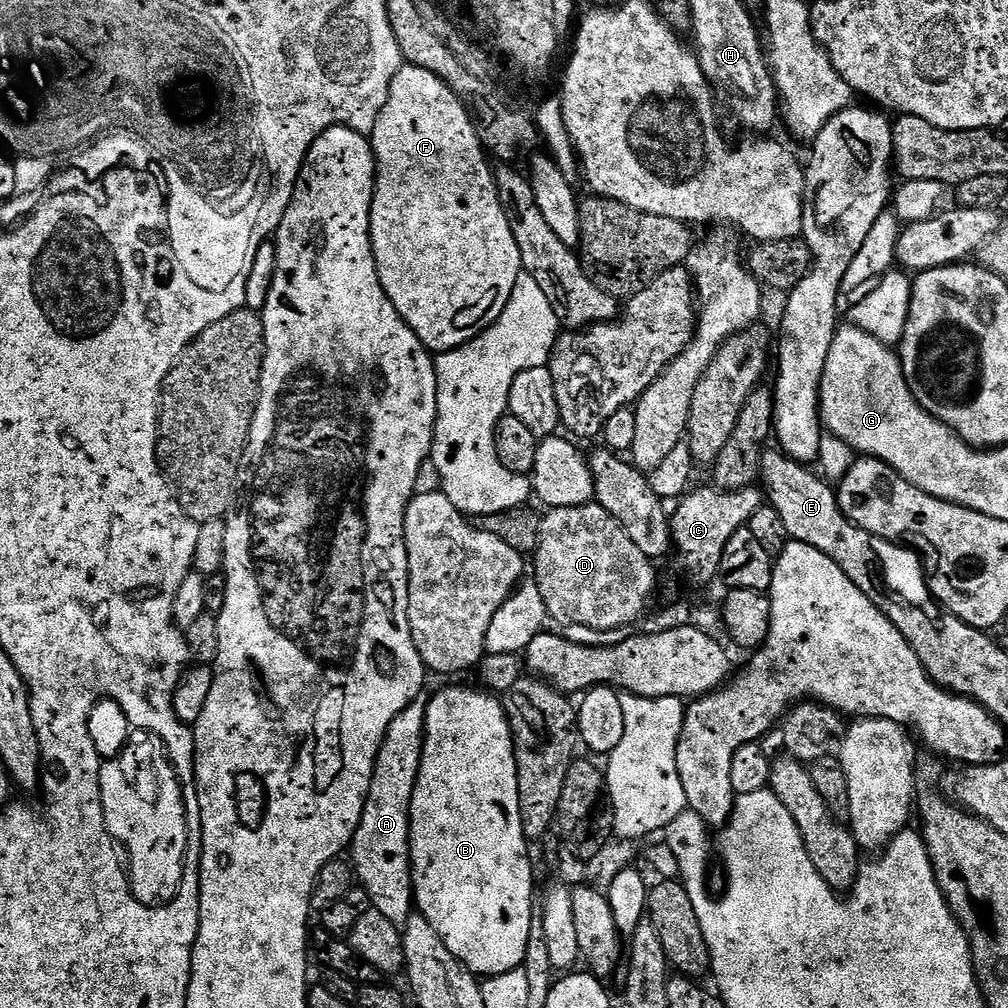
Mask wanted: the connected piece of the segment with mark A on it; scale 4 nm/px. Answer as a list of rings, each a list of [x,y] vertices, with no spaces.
[[[420,695],[390,726],[374,766],[366,806],[350,845],[350,863],[359,887],[370,894],[372,908],[403,930],[414,915],[412,898],[412,859],[410,858],[410,802],[422,762],[424,723],[429,697]]]

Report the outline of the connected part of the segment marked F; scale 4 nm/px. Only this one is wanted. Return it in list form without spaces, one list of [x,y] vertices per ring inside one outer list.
[[[404,64],[398,70],[394,82],[390,86],[390,94],[378,114],[378,122],[374,122],[374,130],[370,137],[372,153],[376,156],[376,184],[372,187],[372,209],[370,210],[370,238],[372,239],[372,254],[376,263],[376,274],[384,296],[390,300],[394,310],[418,334],[425,348],[433,354],[449,352],[475,336],[481,336],[488,327],[506,310],[506,302],[510,302],[510,294],[514,290],[514,282],[522,275],[518,242],[514,242],[514,234],[510,234],[510,222],[506,222],[506,214],[498,202],[496,182],[493,167],[489,164],[486,149],[480,143],[480,133],[477,125],[472,125],[474,116],[466,107],[456,91],[442,78],[430,74],[430,70],[422,70],[413,64]]]

